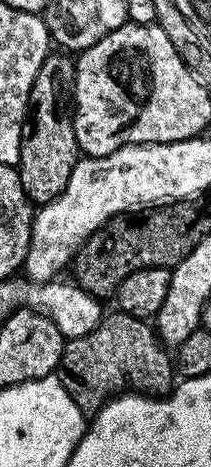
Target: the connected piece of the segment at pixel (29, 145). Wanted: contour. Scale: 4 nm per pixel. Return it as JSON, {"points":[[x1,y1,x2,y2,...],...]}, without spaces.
{"points":[[52,51,45,58,41,70,37,70,37,78,27,99,27,114,21,130,21,150,17,171,27,199,35,206,48,204,63,193,69,182,69,174,73,174,73,166,81,159,79,143,73,130,73,112,69,107,69,97,72,95,74,83,75,60,62,51]]}

